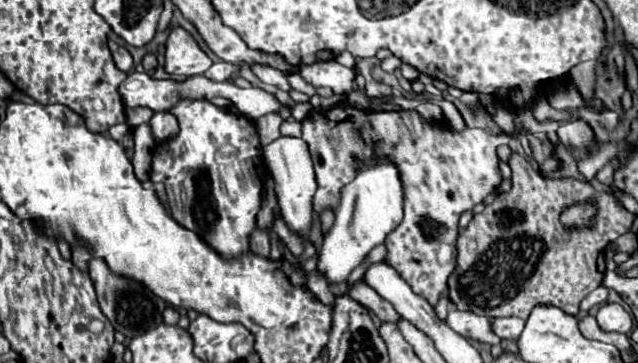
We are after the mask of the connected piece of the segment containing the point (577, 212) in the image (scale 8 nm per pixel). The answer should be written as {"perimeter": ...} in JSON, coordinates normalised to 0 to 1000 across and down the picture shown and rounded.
{"perimeter":[[[901,559],[879,581],[876,603],[886,631],[908,631],[908,625],[926,625],[933,598],[933,565],[929,559]]]}

